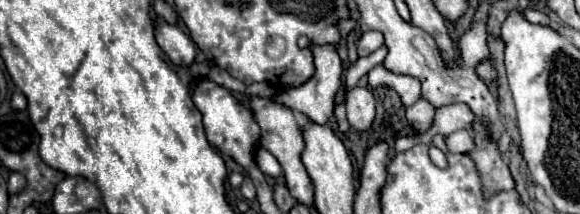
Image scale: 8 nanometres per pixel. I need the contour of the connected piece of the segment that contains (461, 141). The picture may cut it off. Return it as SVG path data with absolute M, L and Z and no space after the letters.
M455 131L455 133L451 133L445 139L445 143L447 143L447 149L451 153L467 153L467 151L473 149L473 139L471 139L471 135L467 131Z

